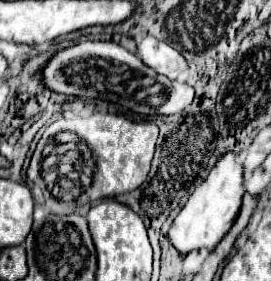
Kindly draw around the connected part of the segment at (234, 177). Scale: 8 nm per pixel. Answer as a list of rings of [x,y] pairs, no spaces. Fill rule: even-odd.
[[[225,152],[209,172],[205,182],[189,196],[187,204],[177,214],[169,230],[171,244],[181,254],[189,254],[191,250],[201,250],[201,248],[215,248],[221,242],[221,238],[229,232],[231,224],[239,214],[239,208],[243,204],[243,194],[245,194],[243,184],[245,178],[243,178],[243,162],[239,152],[237,154]]]

